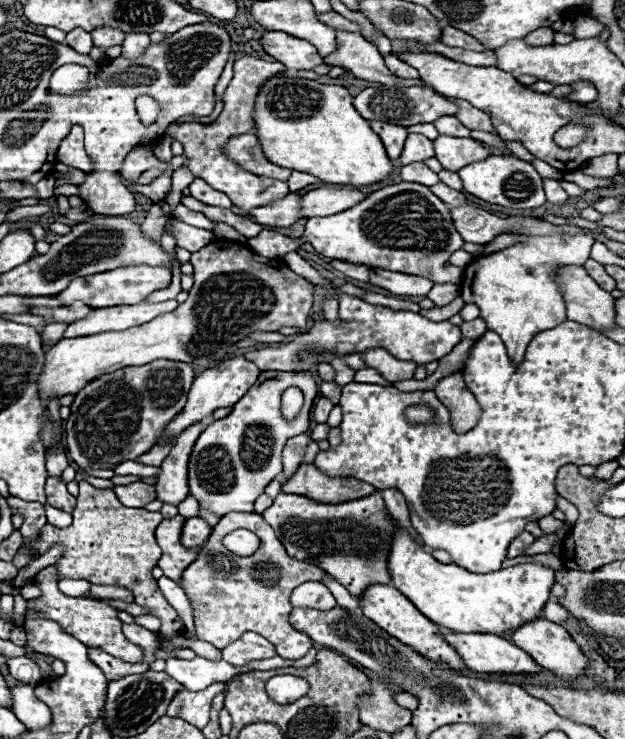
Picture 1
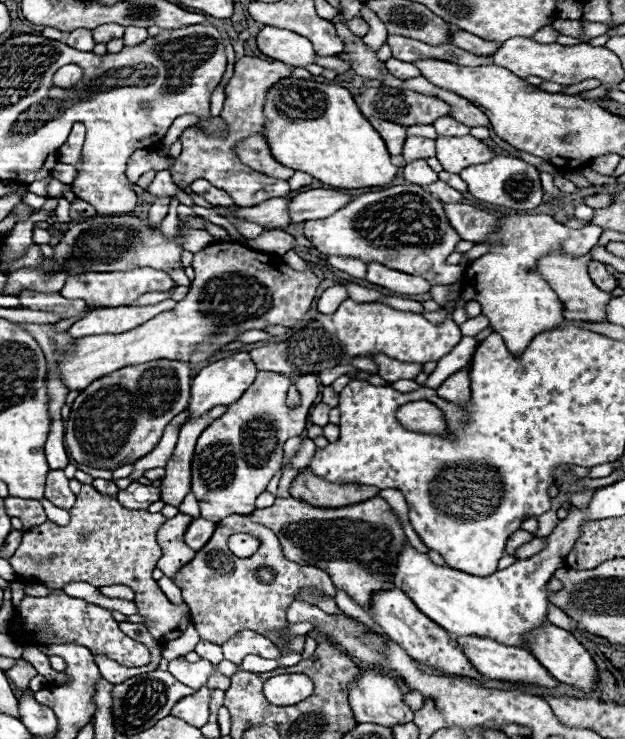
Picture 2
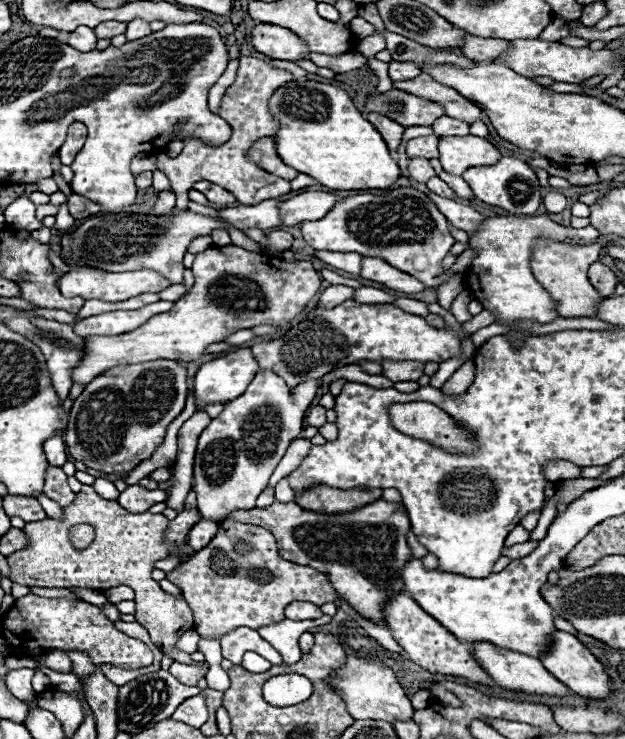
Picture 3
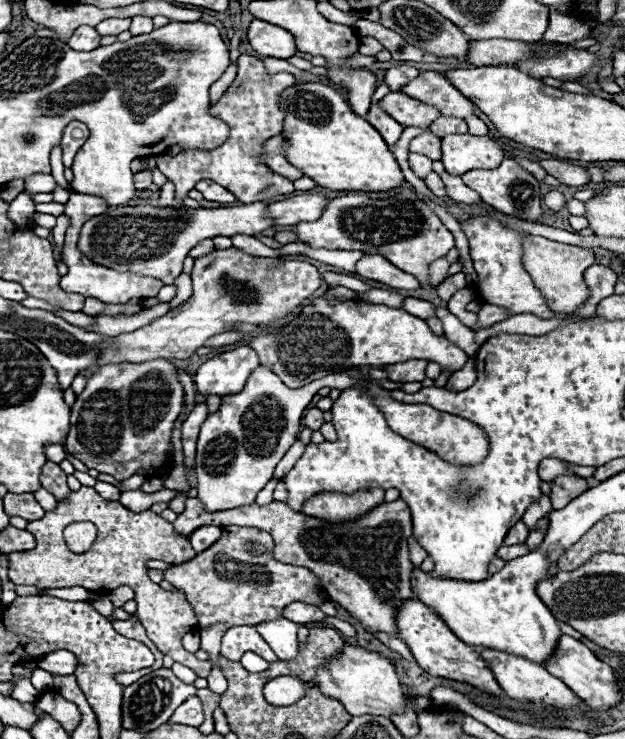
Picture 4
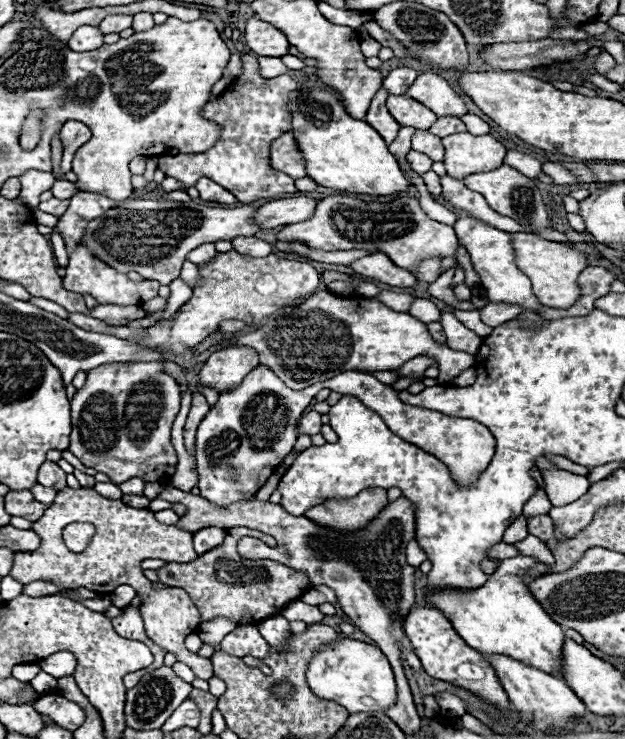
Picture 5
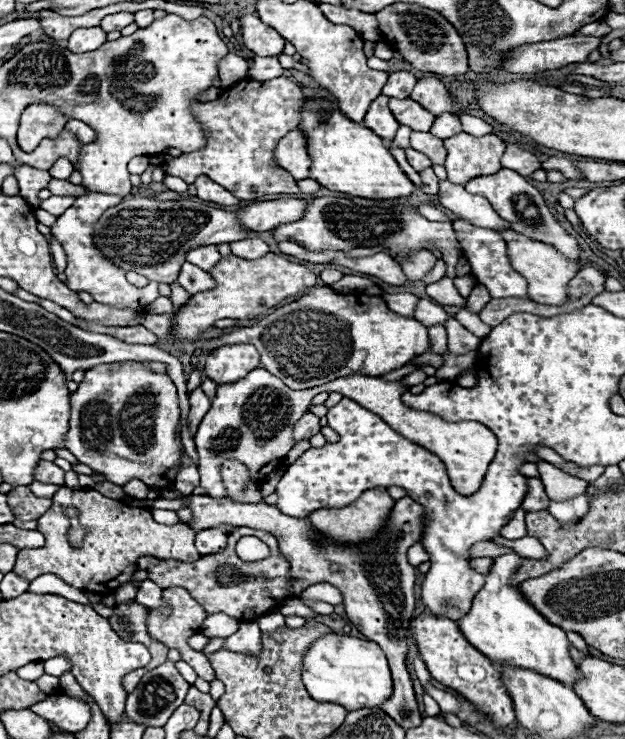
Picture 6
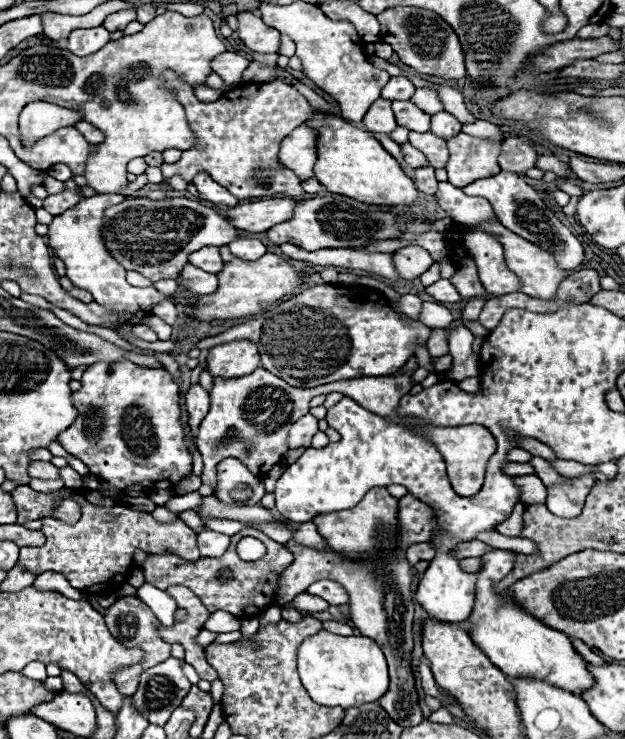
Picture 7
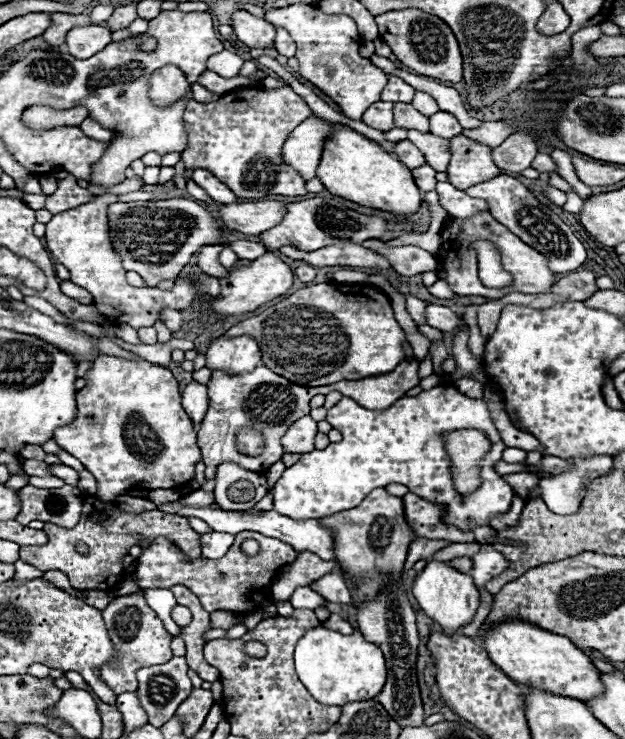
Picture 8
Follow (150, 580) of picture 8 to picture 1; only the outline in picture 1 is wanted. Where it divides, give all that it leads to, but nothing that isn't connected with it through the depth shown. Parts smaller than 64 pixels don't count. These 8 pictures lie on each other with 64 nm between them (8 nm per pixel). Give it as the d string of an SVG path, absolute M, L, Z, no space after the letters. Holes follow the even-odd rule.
M232 512L222 516L220 522L212 528L210 538L200 548L194 564L190 564L184 570L180 586L184 588L190 600L198 640L210 642L216 648L224 648L230 642L238 640L244 632L256 632L260 636L266 636L276 646L278 656L298 660L308 652L312 640L296 632L288 622L290 594L296 586L304 582L322 582L322 580L324 572L320 568L308 562L292 560L286 554L274 530L262 520L260 514ZM236 528L248 528L260 538L260 548L256 550L256 554L240 558L236 554L230 554L224 548L224 544L220 544L220 540L224 540L224 536Z

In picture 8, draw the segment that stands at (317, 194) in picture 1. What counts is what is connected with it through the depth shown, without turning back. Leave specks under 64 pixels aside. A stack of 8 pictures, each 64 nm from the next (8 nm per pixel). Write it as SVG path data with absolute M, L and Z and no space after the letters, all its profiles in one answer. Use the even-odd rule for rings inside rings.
M242 202L242 204L226 204L220 210L220 220L230 230L238 230L242 234L262 234L264 230L276 226L284 218L286 204L284 202Z

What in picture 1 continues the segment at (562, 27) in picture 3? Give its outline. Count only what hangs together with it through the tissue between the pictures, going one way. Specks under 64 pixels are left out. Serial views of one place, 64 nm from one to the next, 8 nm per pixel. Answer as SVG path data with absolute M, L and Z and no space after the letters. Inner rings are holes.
M538 28L538 30L530 32L524 40L526 40L528 44L532 44L532 46L554 44L554 30L550 30L550 28Z

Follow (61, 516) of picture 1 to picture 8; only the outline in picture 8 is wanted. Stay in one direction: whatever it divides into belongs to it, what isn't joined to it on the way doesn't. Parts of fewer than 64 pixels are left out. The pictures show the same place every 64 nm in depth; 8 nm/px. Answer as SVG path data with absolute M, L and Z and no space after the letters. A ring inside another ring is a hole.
M30 476L30 484L36 486L36 488L62 488L64 486L64 480L56 478L56 476Z

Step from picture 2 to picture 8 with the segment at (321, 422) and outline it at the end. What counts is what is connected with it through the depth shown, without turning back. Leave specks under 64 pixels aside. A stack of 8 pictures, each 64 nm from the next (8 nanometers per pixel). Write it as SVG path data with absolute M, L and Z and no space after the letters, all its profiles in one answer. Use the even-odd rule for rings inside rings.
M310 416L296 420L288 432L282 436L282 446L286 454L304 454L314 450L314 436L318 428Z

